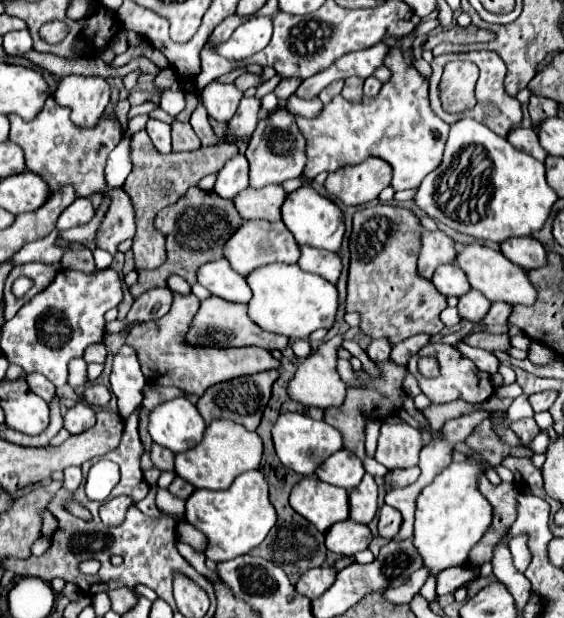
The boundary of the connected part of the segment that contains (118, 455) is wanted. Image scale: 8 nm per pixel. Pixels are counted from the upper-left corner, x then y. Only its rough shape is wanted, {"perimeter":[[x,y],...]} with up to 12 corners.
{"perimeter":[[138,407],[126,419],[118,449],[104,459],[120,465],[110,497],[140,501],[150,491],[140,469]]}

